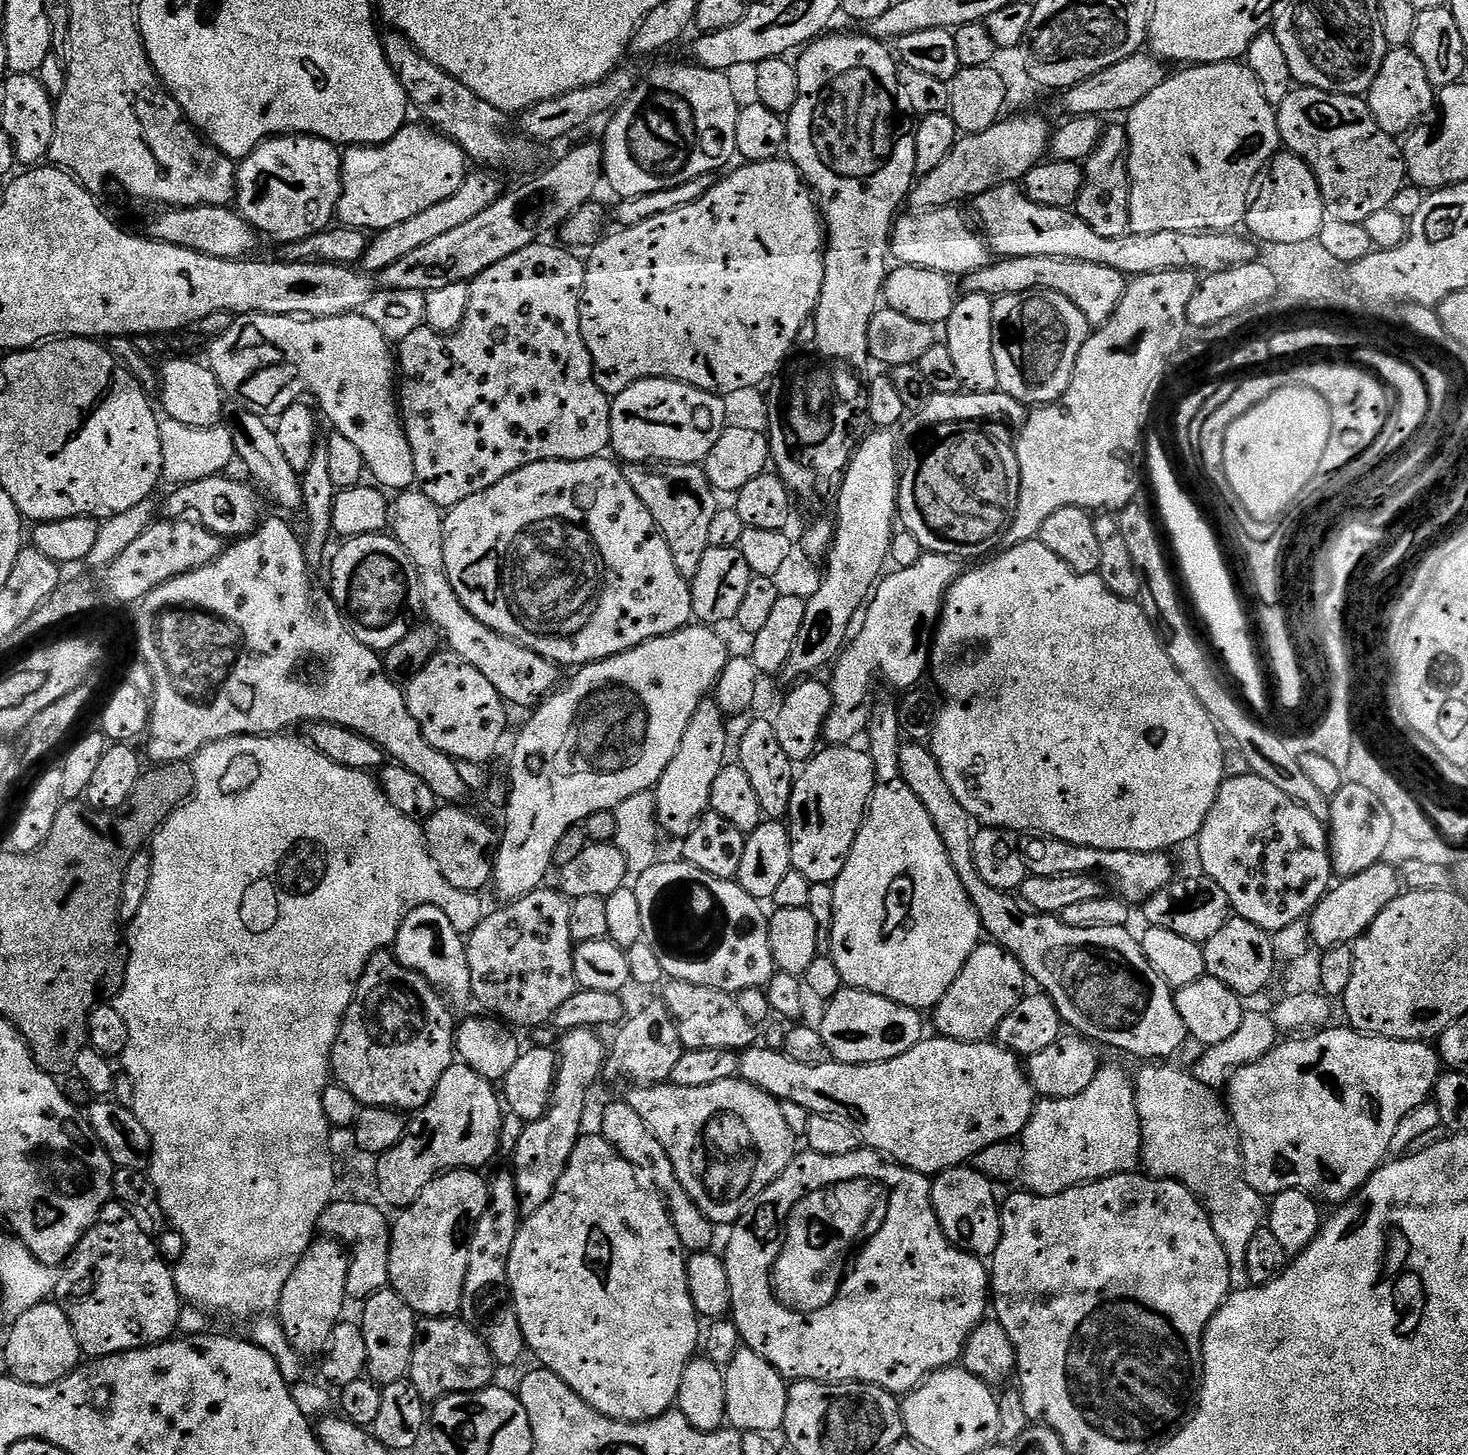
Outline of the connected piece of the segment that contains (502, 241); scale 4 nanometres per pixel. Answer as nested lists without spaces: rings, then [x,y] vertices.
[[[599,143],[584,144],[581,148],[572,148],[549,172],[544,172],[541,176],[533,178],[529,184],[524,184],[521,188],[505,191],[478,218],[471,222],[464,223],[450,234],[441,234],[439,238],[434,238],[434,242],[426,242],[426,246],[418,246],[418,250],[406,254],[406,258],[398,258],[394,266],[382,270],[378,274],[381,289],[393,292],[394,290],[418,290],[426,293],[430,290],[439,290],[445,286],[455,284],[468,284],[482,270],[494,266],[494,262],[502,262],[502,258],[510,258],[510,254],[518,254],[526,246],[537,243],[541,239],[543,232],[559,229],[570,214],[574,214],[583,204],[589,203],[596,192],[596,187],[602,184],[604,174],[604,149]]]

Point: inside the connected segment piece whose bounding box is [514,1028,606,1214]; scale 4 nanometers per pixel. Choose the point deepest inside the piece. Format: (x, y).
(542, 1154)

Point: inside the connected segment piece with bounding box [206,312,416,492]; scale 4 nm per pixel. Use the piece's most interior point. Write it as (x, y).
(265, 363)

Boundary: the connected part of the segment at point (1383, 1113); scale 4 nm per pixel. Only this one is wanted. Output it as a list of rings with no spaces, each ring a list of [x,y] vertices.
[[[1351,1026],[1344,1028],[1325,1027],[1315,1034],[1308,1034],[1305,1040],[1288,1040],[1277,1043],[1264,1057],[1258,1058],[1253,1064],[1243,1065],[1231,1076],[1226,1085],[1226,1107],[1232,1113],[1232,1122],[1236,1126],[1236,1134],[1240,1138],[1243,1155],[1250,1161],[1250,1183],[1254,1191],[1265,1198],[1285,1192],[1288,1188],[1300,1188],[1309,1196],[1325,1205],[1339,1206],[1346,1200],[1351,1200],[1359,1188],[1363,1188],[1381,1164],[1389,1159],[1388,1151],[1392,1148],[1392,1139],[1400,1128],[1400,1123],[1423,1102],[1433,1095],[1436,1080],[1442,1071],[1440,1053],[1431,1043],[1419,1040],[1391,1040],[1385,1036],[1369,1036],[1356,1031]]]

